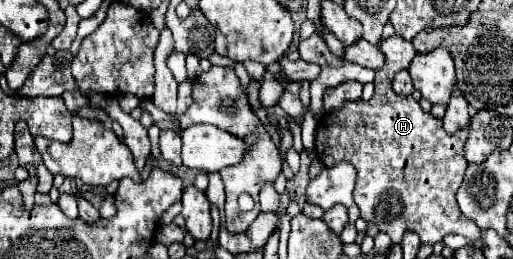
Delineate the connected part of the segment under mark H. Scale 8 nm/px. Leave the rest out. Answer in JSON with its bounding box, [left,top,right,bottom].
[316,35,480,243]

